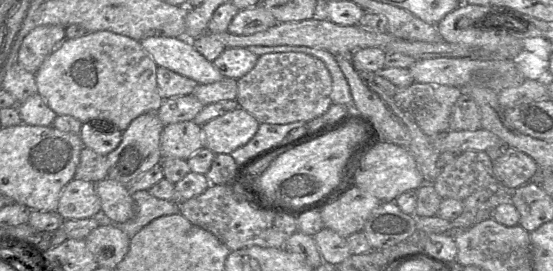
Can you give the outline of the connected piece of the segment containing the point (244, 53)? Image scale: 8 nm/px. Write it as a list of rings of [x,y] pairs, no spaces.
[[[229,47],[224,49],[213,64],[224,77],[239,79],[254,68],[258,57],[245,47]]]

